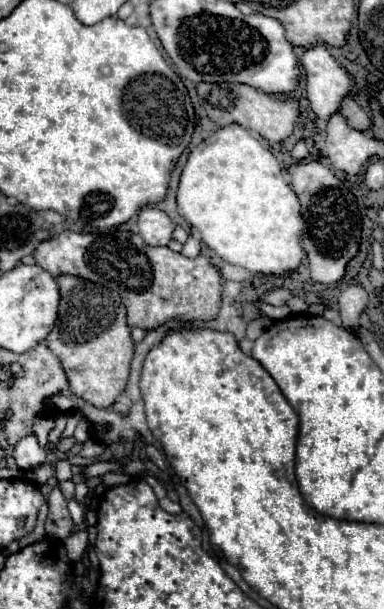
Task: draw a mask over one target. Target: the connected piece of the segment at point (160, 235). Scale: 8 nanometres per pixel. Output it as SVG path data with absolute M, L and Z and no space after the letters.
M142 208L138 214L138 230L146 244L150 246L166 246L172 240L174 222L170 216L156 208Z

